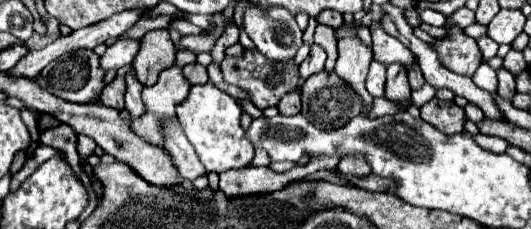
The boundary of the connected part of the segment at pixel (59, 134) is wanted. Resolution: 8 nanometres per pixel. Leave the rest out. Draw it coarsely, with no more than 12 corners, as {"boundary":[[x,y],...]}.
{"boundary":[[68,124],[44,130],[40,142],[64,154],[76,174],[80,156],[76,132]]}

